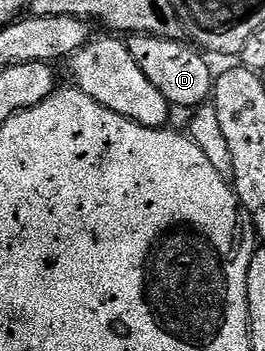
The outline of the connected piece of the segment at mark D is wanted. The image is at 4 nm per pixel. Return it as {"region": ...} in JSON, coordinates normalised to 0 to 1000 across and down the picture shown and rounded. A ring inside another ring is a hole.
{"region":[[[502,97],[479,111],[479,125],[491,160],[506,160],[506,174],[521,179],[521,194],[536,194],[551,228],[566,228],[566,239],[581,239],[581,251],[626,274],[638,305],[751,308],[796,282],[808,199],[785,191],[789,168],[736,128],[679,108],[585,108],[562,97]]]}

